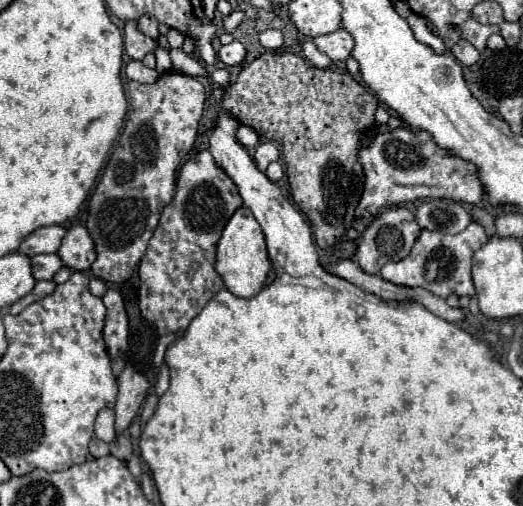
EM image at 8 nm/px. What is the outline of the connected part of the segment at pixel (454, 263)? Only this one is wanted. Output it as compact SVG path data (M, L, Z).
M471 223L467 229L455 235L443 235L439 231L423 229L411 255L399 263L387 263L381 271L381 277L403 287L423 287L437 297L453 295L475 295L471 281L471 257L477 249L487 243L487 235L479 223Z

